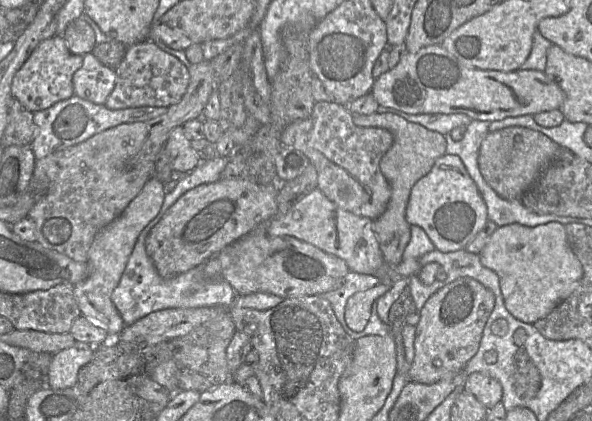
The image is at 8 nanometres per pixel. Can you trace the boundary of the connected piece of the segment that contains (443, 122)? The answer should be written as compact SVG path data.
M381 105L377 112L399 115L409 122L418 123L423 127L432 131L437 131L444 136L446 134L450 134L450 132L456 127L467 127L472 120L463 113L408 114L403 111Z

